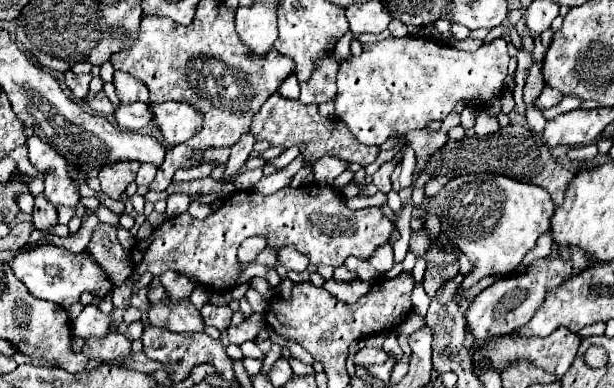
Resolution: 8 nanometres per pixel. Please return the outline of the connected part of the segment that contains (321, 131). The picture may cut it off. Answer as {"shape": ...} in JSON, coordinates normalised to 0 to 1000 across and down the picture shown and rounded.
{"shape":[[[454,237],[441,242],[432,258],[432,268],[425,273],[425,284],[412,304],[409,345],[415,351],[415,361],[432,361],[441,376],[454,371],[454,376],[474,381],[474,376],[500,371],[497,407],[503,418],[513,418],[513,412],[520,412],[523,402],[533,397],[533,402],[549,402],[555,412],[585,418],[588,428],[598,428],[598,423],[604,423],[614,407],[614,392],[617,392],[614,376],[594,376],[594,371],[581,366],[578,351],[568,340],[568,330],[562,330],[562,320],[555,309],[520,299],[513,268],[497,273],[487,258],[467,258],[467,253],[461,253]]]}

